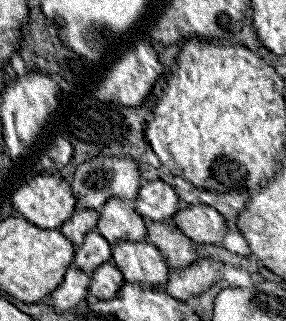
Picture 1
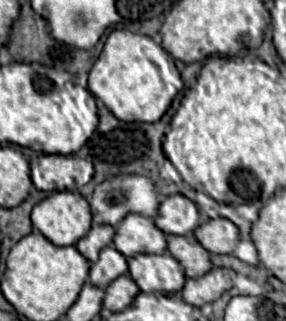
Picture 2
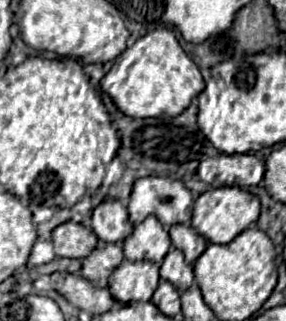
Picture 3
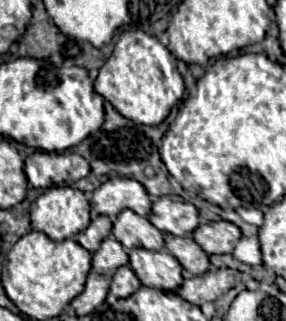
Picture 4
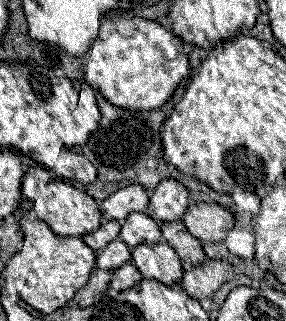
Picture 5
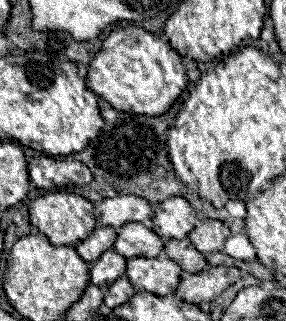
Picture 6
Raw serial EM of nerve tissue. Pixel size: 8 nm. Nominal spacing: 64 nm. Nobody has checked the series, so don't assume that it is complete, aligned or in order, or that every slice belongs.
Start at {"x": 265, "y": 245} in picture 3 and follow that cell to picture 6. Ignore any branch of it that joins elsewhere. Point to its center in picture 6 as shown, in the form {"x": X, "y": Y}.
{"x": 41, "y": 281}

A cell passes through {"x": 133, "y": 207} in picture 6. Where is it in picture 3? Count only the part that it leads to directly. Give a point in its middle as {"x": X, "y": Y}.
{"x": 170, "y": 204}

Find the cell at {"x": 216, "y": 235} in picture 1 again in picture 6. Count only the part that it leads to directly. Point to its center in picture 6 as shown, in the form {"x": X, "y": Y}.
{"x": 210, "y": 237}

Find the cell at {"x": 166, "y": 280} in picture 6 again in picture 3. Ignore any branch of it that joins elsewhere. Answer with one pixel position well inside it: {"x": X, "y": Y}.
{"x": 135, "y": 283}

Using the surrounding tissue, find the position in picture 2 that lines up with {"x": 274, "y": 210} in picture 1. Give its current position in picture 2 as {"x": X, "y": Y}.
{"x": 285, "y": 218}

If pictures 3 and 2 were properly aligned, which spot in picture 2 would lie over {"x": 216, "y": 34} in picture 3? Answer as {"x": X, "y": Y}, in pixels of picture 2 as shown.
{"x": 66, "y": 41}

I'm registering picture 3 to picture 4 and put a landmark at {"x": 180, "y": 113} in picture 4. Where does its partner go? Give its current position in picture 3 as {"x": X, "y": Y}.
{"x": 99, "y": 102}

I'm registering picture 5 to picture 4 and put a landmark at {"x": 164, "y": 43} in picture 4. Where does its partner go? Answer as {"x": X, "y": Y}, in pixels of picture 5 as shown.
{"x": 167, "y": 27}

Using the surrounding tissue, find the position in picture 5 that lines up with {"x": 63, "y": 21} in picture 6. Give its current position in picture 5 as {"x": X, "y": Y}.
{"x": 56, "y": 31}

